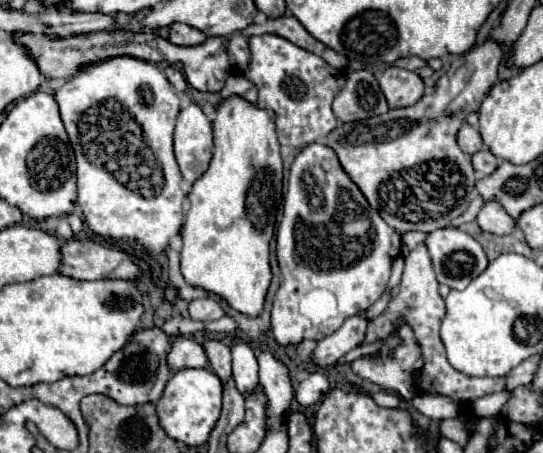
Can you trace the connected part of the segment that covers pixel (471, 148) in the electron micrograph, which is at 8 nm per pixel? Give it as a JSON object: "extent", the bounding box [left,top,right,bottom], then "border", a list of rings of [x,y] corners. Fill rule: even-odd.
{"extent":[457,122,485,156],"border":[[[467,122],[461,126],[461,130],[459,130],[459,134],[457,134],[457,142],[459,142],[459,148],[461,148],[465,154],[469,154],[469,156],[485,148],[479,130],[473,128],[473,126],[469,126]]]}

